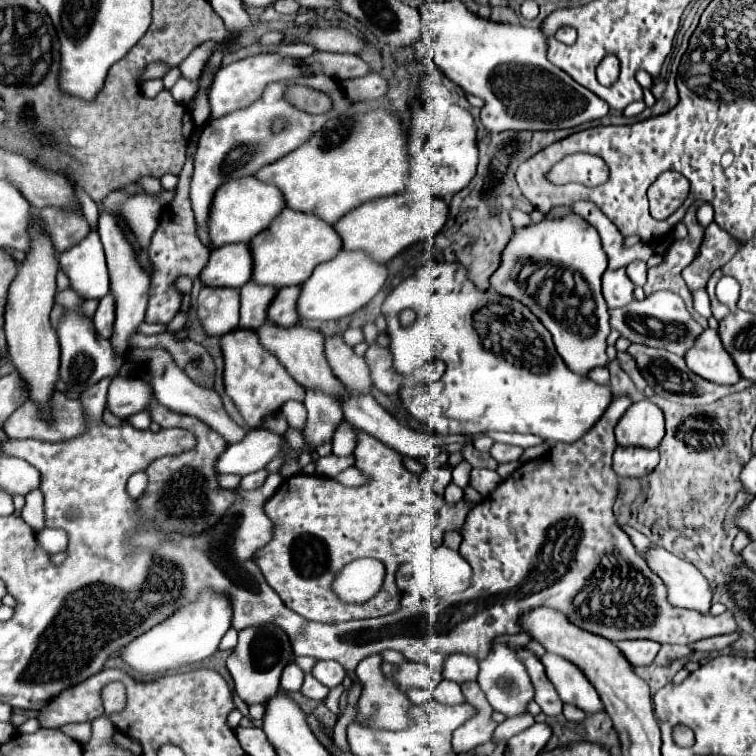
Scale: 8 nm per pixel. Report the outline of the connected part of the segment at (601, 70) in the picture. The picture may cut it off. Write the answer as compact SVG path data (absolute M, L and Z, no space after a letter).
M606 54L596 68L598 82L604 86L612 86L618 80L618 74L620 74L620 60L616 58L616 54Z

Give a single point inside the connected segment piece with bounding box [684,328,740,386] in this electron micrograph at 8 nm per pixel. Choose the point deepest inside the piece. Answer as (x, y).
(707, 358)

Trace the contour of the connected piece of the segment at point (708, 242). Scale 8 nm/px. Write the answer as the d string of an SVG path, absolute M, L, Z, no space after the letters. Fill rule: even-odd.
M713 221L706 228L698 256L682 270L682 278L690 290L704 288L714 270L722 268L736 254L736 240L720 230Z

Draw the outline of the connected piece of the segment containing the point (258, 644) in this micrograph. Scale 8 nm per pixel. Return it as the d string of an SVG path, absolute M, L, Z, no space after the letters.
M270 624L246 628L238 636L238 646L228 658L228 672L234 680L234 690L246 704L266 704L280 688L280 674L290 660L290 640L288 636Z

